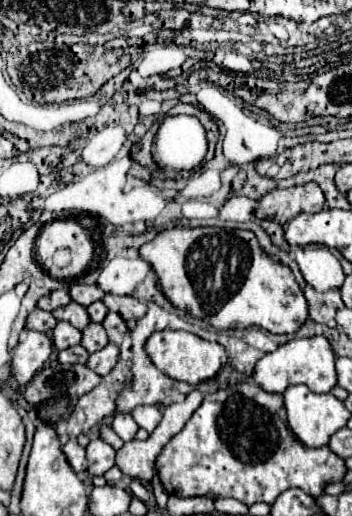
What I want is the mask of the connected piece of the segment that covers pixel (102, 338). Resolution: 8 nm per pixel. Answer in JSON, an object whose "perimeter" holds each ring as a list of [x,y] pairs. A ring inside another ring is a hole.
{"perimeter":[[[91,322],[91,324],[83,330],[81,346],[83,346],[87,352],[97,352],[97,350],[105,348],[107,344],[109,344],[109,340],[107,340],[107,332],[105,332],[103,324]]]}

